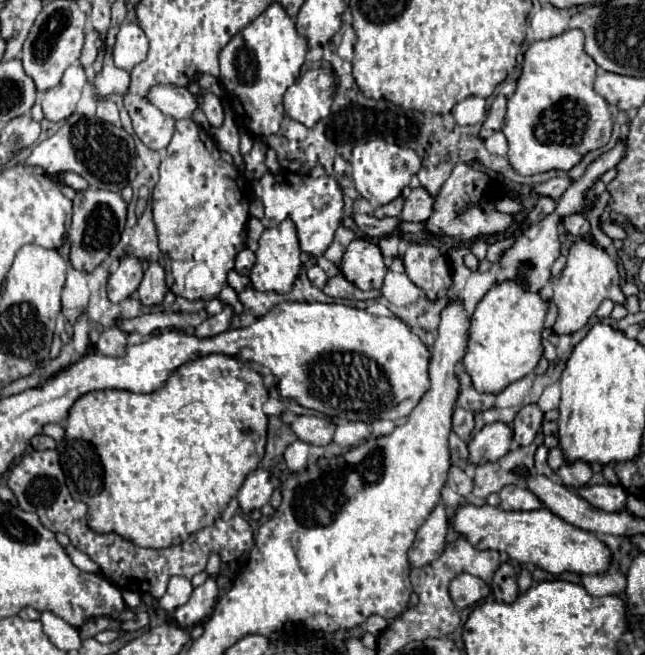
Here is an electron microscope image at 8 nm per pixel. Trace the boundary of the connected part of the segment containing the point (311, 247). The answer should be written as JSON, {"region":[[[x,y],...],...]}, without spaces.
{"region":[[[266,172],[254,182],[254,192],[256,198],[262,200],[264,204],[264,218],[262,224],[264,228],[274,228],[282,220],[290,218],[298,230],[298,240],[300,240],[300,250],[310,254],[310,256],[322,256],[326,248],[330,246],[336,228],[340,226],[342,220],[342,190],[338,182],[332,176],[302,176],[296,172],[284,172],[284,174],[270,174]]]}

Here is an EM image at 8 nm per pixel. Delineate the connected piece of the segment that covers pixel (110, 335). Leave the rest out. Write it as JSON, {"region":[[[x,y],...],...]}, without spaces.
{"region":[[[118,326],[104,328],[100,332],[100,340],[96,342],[96,352],[104,356],[124,356],[124,348],[126,348],[126,334]]]}

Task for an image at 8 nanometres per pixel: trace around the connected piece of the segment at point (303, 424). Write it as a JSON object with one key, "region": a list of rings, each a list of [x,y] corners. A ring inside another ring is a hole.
{"region":[[[316,415],[298,416],[292,422],[292,430],[296,432],[296,436],[308,444],[316,444],[316,446],[326,446],[332,442],[336,424],[330,422],[326,417]]]}

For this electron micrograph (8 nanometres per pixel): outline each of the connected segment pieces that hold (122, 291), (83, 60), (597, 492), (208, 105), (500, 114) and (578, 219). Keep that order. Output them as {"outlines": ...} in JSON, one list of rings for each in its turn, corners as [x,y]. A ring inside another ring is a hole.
{"outlines":[[[[126,256],[120,260],[120,266],[116,272],[108,278],[108,300],[110,302],[122,302],[130,298],[142,280],[142,262],[138,258]]],[[[90,30],[86,34],[86,42],[84,42],[84,48],[82,48],[82,56],[80,56],[80,64],[88,70],[92,66],[92,62],[96,60],[98,52],[102,48],[102,40],[100,40],[100,32],[98,30]]],[[[600,484],[600,486],[580,486],[578,494],[588,500],[592,506],[604,512],[616,512],[626,508],[626,490],[618,484]]],[[[206,92],[206,94],[202,96],[202,110],[204,110],[208,122],[210,122],[214,128],[222,126],[222,122],[224,122],[222,104],[220,104],[220,100],[218,100],[212,92]]],[[[498,94],[496,100],[492,102],[492,106],[490,106],[490,112],[488,112],[486,122],[482,124],[480,136],[482,136],[482,138],[488,138],[488,136],[492,136],[494,132],[498,132],[498,130],[502,128],[504,116],[506,116],[506,96],[504,96],[504,94]]],[[[582,214],[566,216],[566,218],[562,220],[562,226],[564,226],[566,232],[572,234],[572,236],[588,236],[588,234],[590,234],[590,224],[588,224],[588,220],[586,220]]]]}

